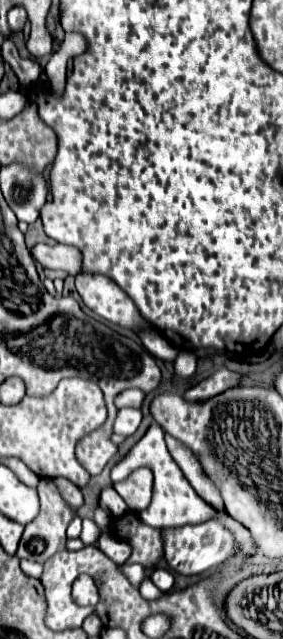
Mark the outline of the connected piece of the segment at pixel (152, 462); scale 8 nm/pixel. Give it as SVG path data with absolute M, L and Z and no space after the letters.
M151 423L151 427L147 429L147 433L139 439L139 443L127 453L127 457L123 461L119 461L113 469L111 469L111 481L119 483L125 481L129 477L129 473L133 473L139 467L147 467L153 471L155 475L155 493L153 493L153 503L149 509L139 511L137 515L141 517L143 523L161 529L161 527L179 527L179 525L187 525L187 523L201 523L213 517L213 507L209 503L205 503L189 485L189 481L185 479L185 475L179 471L177 463L173 461L173 457L167 451L165 445L165 433L161 429L159 423Z

